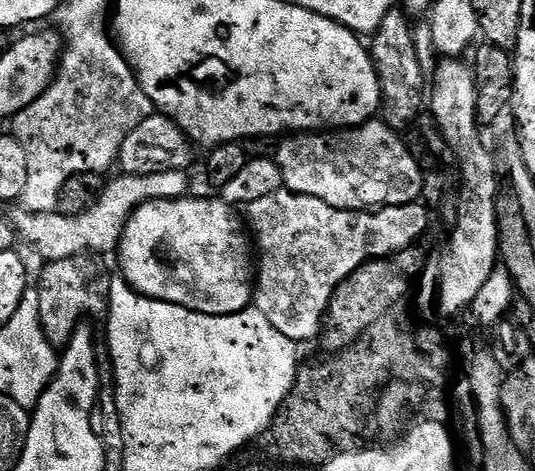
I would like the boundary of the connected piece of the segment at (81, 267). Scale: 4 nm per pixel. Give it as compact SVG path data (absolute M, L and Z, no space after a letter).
M91 255L71 256L65 260L54 260L43 265L40 272L40 316L38 315L39 327L44 330L44 337L53 346L67 345L72 339L72 333L77 331L79 322L83 316L96 316L108 312L108 291L112 285L110 276L104 273L104 268L99 264L99 259Z

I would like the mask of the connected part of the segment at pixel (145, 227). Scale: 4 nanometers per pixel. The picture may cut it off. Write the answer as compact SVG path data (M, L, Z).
M223 199L152 200L136 209L120 237L118 257L123 279L127 280L141 296L161 300L211 316L238 314L254 300L254 264L248 261L248 248L244 236L236 232L233 209Z

